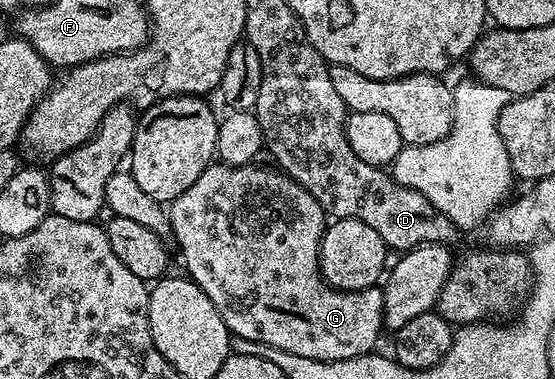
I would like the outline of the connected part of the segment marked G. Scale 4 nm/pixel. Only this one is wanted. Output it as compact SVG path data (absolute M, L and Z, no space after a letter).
M213 161L202 173L202 177L198 177L198 181L194 181L194 185L190 185L190 189L182 193L182 197L178 197L170 204L171 238L176 239L177 245L180 246L180 255L184 258L185 269L188 270L185 271L187 278L197 283L202 293L206 293L206 297L214 301L222 321L226 321L229 332L235 338L258 341L262 345L270 345L274 349L282 349L298 357L310 357L327 363L373 354L377 350L376 342L380 339L380 331L385 330L383 290L368 287L364 291L338 291L330 286L320 275L320 242L326 226L326 216L322 205L318 205L318 201L314 201L314 197L310 197L310 193L306 193L302 185L298 185L283 171L273 169L271 166L270 168L256 166L230 167L227 163Z

